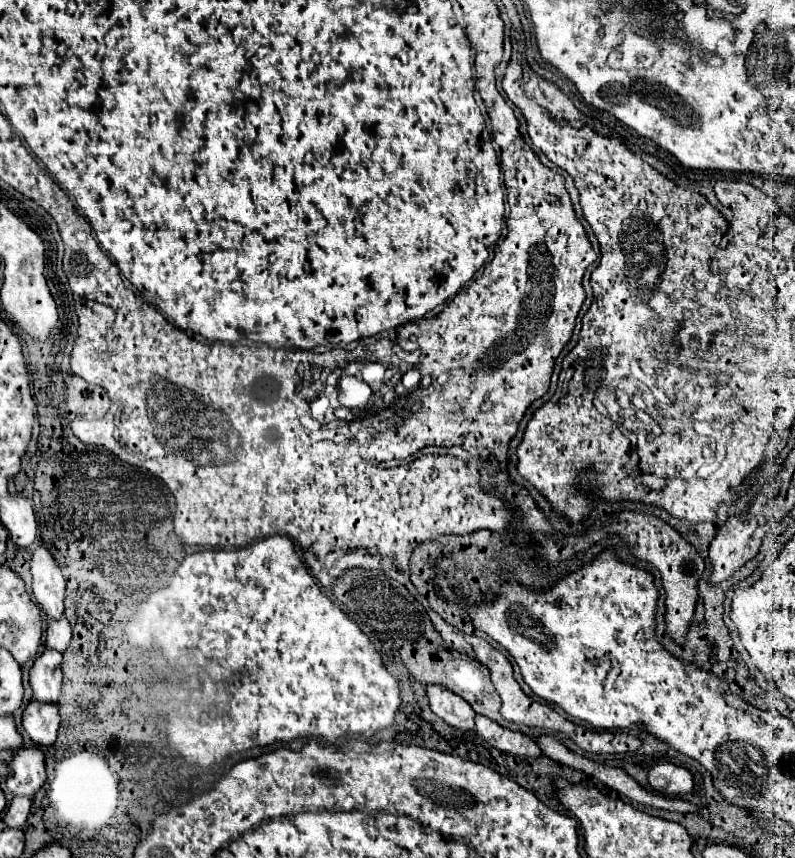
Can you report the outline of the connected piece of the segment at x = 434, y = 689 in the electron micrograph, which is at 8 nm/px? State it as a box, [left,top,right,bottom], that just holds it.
[427,685,475,729]

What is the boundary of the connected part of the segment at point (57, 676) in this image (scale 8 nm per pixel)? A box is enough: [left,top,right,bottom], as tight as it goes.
[29,647,61,703]

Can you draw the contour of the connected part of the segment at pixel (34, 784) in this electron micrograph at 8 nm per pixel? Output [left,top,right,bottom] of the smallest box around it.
[7,745,45,797]

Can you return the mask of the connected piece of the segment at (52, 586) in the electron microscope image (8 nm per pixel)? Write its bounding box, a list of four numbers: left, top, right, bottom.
[31,541,65,617]

